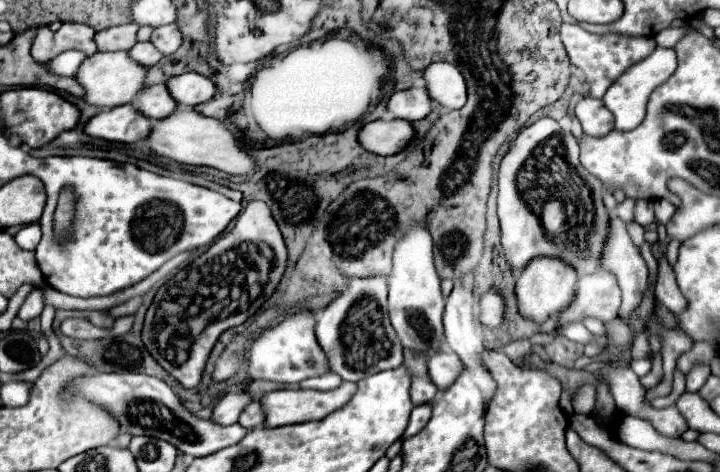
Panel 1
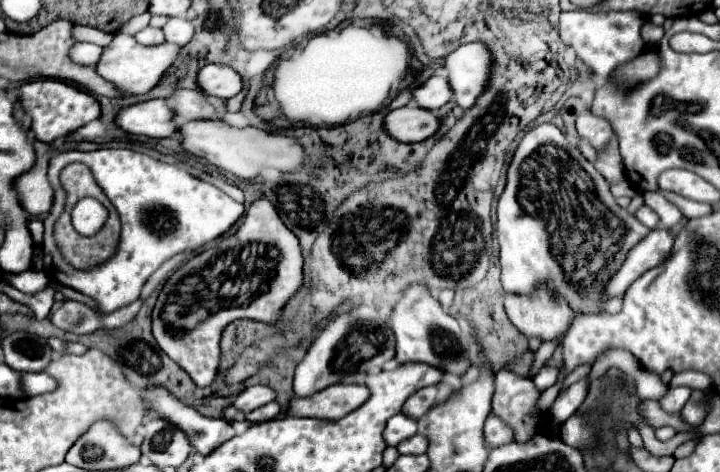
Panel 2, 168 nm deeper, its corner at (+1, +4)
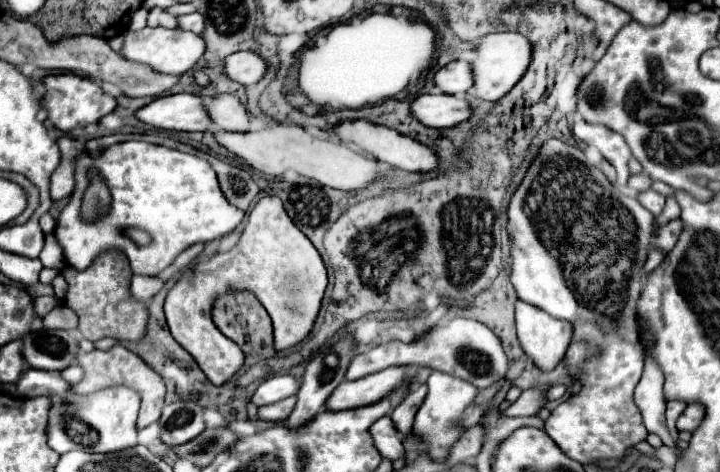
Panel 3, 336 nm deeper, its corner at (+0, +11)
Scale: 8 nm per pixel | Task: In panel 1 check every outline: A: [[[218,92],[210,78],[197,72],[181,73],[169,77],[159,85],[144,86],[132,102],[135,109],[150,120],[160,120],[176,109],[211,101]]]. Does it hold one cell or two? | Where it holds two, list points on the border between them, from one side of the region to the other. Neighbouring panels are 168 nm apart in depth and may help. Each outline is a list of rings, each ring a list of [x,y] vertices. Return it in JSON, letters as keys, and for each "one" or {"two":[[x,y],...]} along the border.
{"A":{"two":[[164,83],[163,85],[174,100],[185,107]]}}

